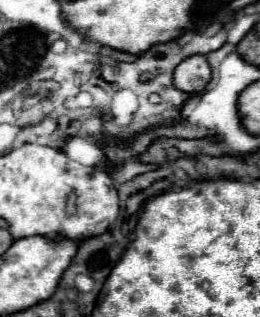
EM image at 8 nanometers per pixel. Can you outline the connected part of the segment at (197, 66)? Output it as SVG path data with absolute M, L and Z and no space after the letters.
M191 56L183 60L173 74L173 84L181 92L187 94L199 94L205 90L211 78L211 68L205 60L205 56Z

